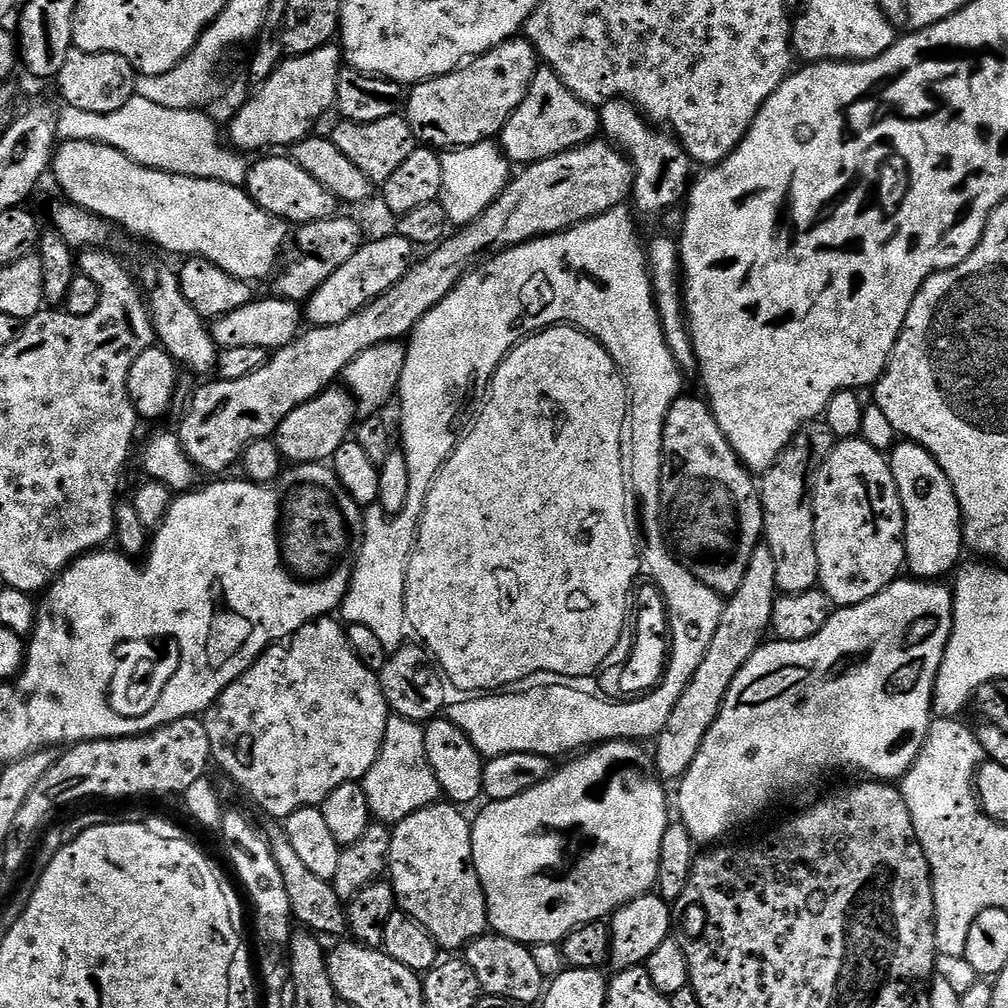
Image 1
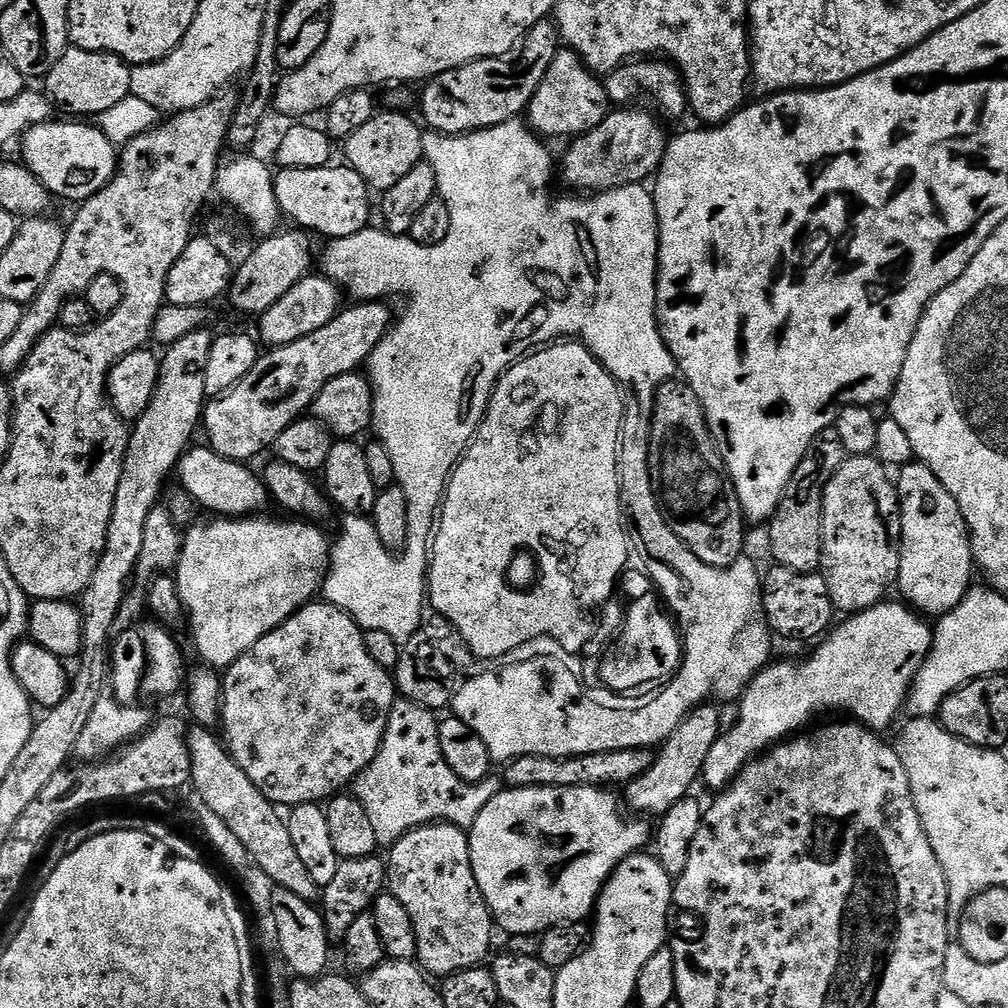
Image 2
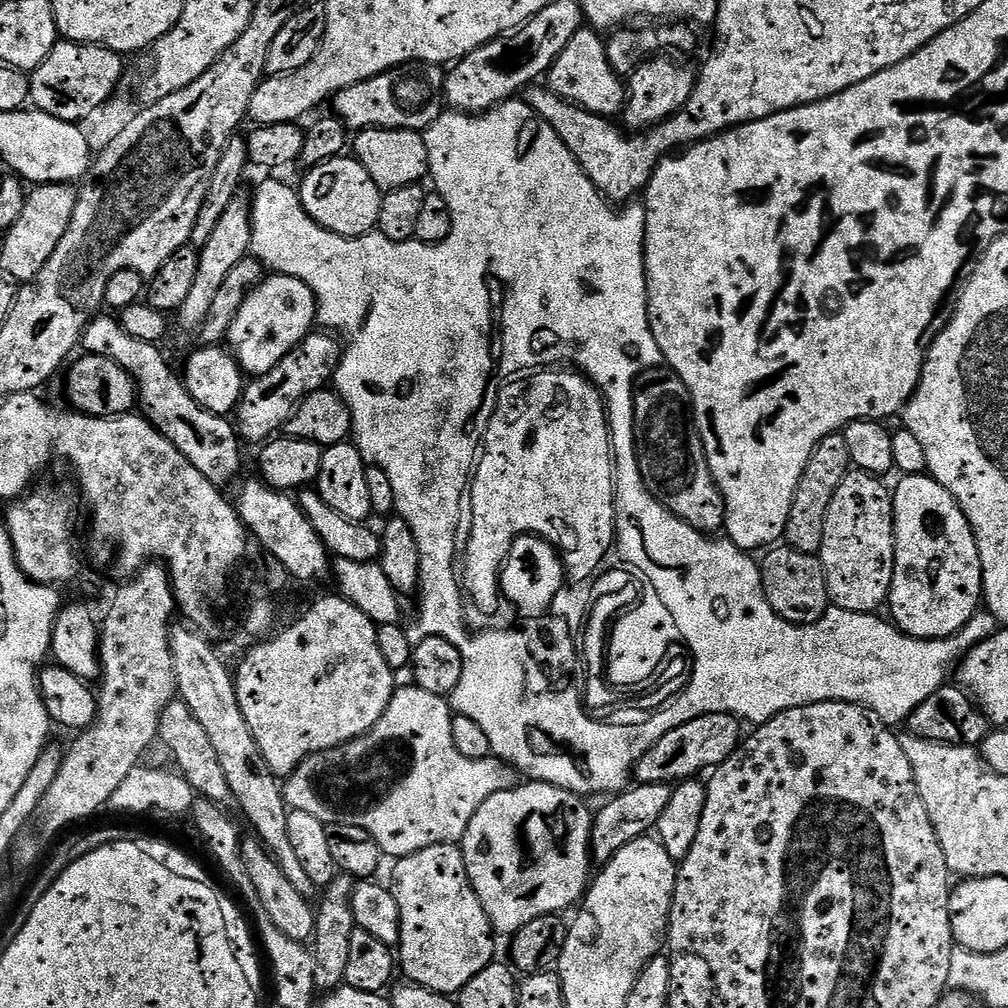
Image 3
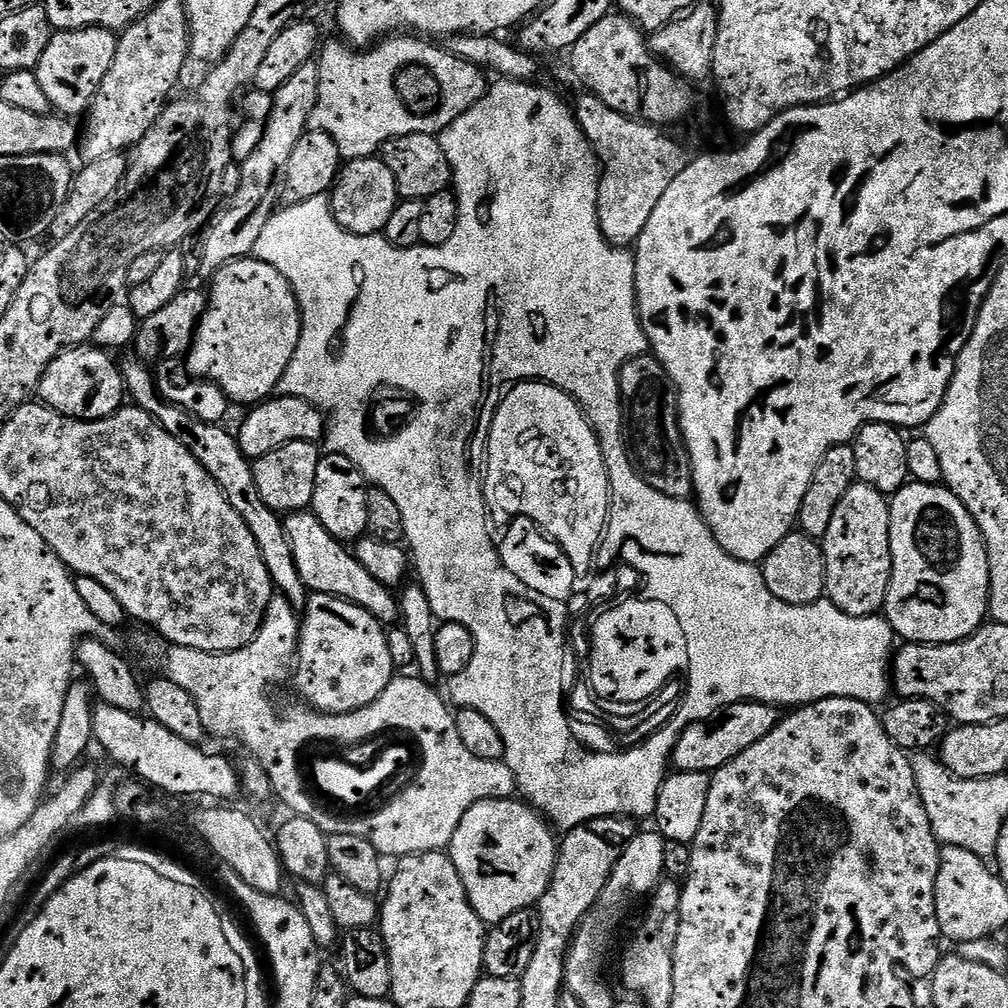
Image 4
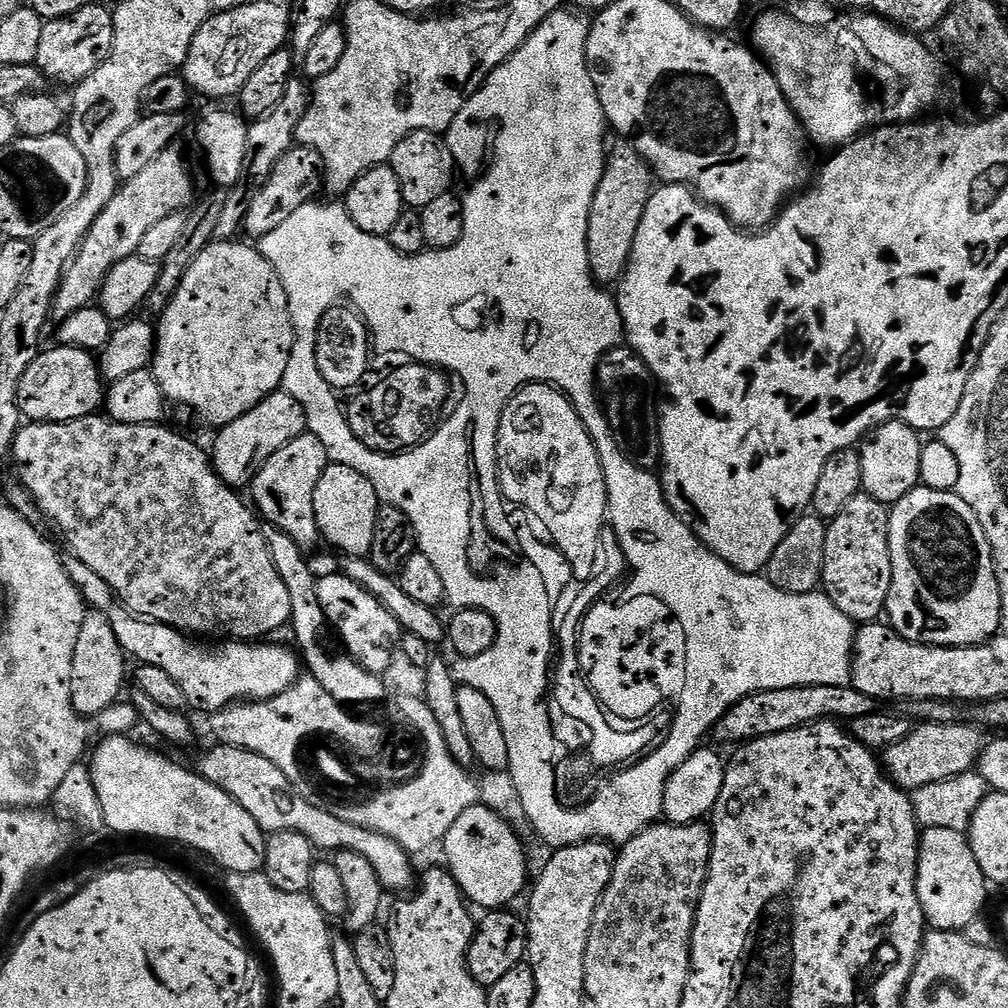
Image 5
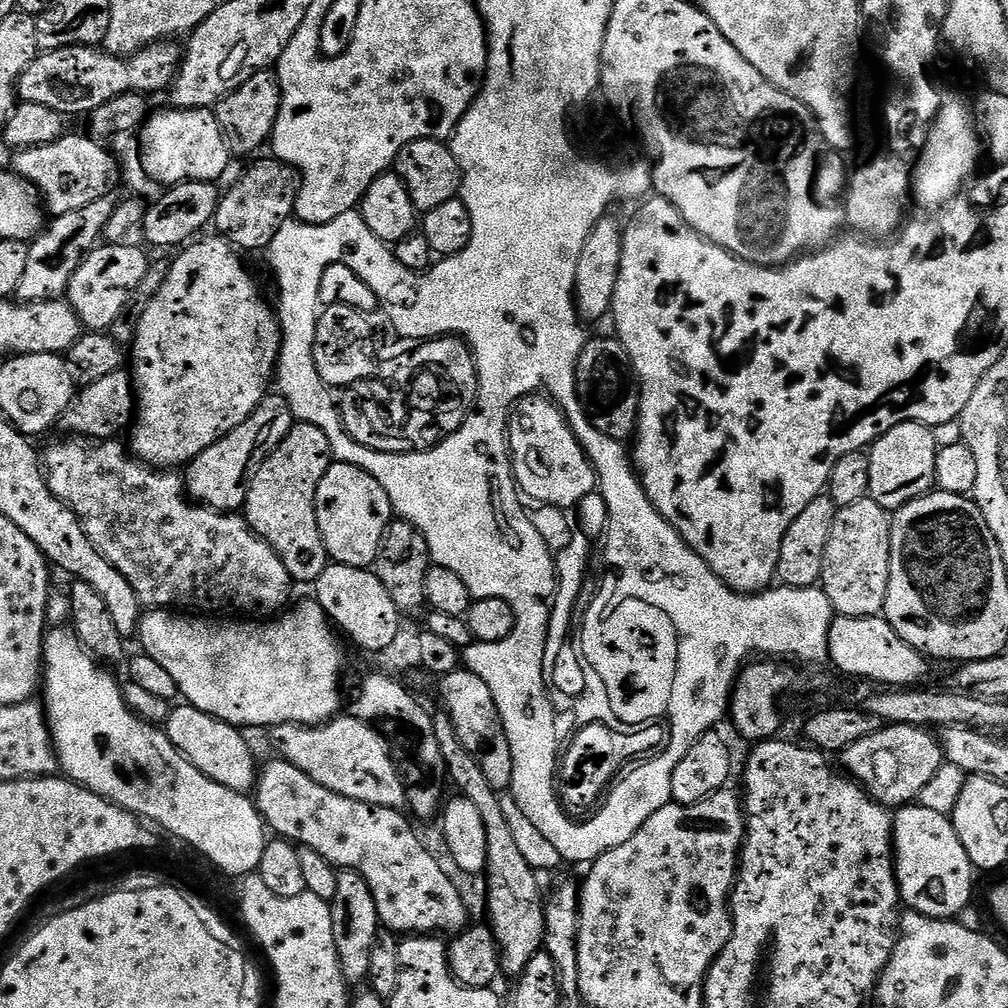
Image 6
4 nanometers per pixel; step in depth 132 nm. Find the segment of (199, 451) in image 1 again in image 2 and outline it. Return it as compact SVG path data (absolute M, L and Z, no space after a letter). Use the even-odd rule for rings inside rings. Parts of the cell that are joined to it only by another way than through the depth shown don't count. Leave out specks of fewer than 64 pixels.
M620 106L609 111L608 116L594 130L575 137L564 156L564 180L573 184L573 189L587 190L589 193L608 192L612 188L625 188L631 184L651 181L660 168L662 158L668 149L669 133L664 133L665 125L655 111L644 106ZM378 300L356 302L351 306L353 308L345 307L337 312L333 320L322 326L322 330L314 330L314 334L306 334L306 338L298 338L298 342L265 351L256 361L254 370L250 370L250 374L246 374L246 378L242 378L238 386L234 386L223 396L215 397L205 407L202 421L202 432L208 435L207 447L231 460L252 462L259 452L264 452L267 448L269 451L275 445L278 434L282 434L286 426L301 419L311 409L318 394L322 394L322 386L326 386L326 382L347 372L363 369L378 342L382 342L382 338L392 327L394 312L392 316L391 310L387 308L389 305Z

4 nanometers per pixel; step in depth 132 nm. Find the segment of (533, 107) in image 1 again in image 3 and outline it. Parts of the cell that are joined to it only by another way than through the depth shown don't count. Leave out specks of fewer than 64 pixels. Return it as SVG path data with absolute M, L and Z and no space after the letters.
M588 26L580 28L578 34L570 38L566 50L558 54L546 74L546 84L562 99L599 116L611 117L612 104L620 106L626 100L626 84L610 66L605 37Z

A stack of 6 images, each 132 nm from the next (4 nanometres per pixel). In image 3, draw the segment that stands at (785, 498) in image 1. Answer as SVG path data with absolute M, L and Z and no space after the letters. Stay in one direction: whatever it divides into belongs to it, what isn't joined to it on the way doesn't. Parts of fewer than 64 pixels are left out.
M842 434L827 436L818 442L806 470L798 482L798 490L794 494L794 502L790 506L790 518L786 518L784 540L787 547L799 552L819 553L822 546L822 534L826 534L826 510L830 510L830 501L838 486L853 471L850 450L846 447L846 438Z

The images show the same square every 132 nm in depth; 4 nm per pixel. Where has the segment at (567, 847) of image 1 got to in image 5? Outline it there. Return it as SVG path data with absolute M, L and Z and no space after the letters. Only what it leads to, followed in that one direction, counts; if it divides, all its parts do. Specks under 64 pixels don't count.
M476 803L462 811L445 834L442 849L448 859L447 871L452 873L465 901L472 903L473 900L480 910L500 910L511 905L508 903L520 891L525 891L529 883L528 860L524 857L524 844L520 840L515 829L485 803Z

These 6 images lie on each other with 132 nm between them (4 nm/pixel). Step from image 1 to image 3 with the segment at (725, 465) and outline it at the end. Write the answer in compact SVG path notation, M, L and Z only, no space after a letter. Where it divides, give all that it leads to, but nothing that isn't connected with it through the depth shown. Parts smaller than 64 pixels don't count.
M667 366L651 368L637 378L632 397L636 461L650 494L682 522L694 526L694 530L719 533L724 526L724 496L710 470L702 438L696 429L686 382Z

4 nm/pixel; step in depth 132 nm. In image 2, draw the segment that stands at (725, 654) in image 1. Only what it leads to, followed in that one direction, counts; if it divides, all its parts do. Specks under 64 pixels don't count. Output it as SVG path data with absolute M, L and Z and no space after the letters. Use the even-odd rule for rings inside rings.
M705 702L700 707L694 708L674 730L674 734L670 734L668 739L659 745L658 755L653 759L651 766L637 780L633 780L623 789L625 796L623 799L626 804L626 799L628 799L629 806L636 811L633 813L643 814L645 817L662 817L666 814L666 810L670 810L670 806L674 806L674 802L685 799L691 793L688 791L695 786L696 780L698 784L706 757L710 754L714 742L718 742L722 734L720 712L715 706L717 707L715 703ZM640 812L645 812L645 814Z

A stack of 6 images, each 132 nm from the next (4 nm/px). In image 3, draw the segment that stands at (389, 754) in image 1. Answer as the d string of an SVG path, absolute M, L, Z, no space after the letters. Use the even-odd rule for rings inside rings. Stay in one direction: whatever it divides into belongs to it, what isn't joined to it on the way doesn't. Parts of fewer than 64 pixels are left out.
M415 684L401 685L393 692L391 702L382 714L382 718L374 725L371 731L358 739L352 740L339 748L339 754L313 759L312 770L307 763L302 763L287 777L283 785L284 800L290 810L305 811L313 815L318 821L327 825L346 825L363 827L375 842L381 853L392 860L417 853L432 844L456 844L463 841L464 834L469 828L470 820L481 808L486 798L506 790L519 787L520 775L511 764L505 763L493 755L486 759L465 758L459 753L453 740L453 717L451 703L443 696L432 694L428 690L422 690ZM390 734L398 734L409 740L412 754L412 767L399 779L399 782L386 795L386 804L378 808L374 814L364 816L367 812L368 802L374 802L374 782L376 772L370 770L370 762L364 758L368 748L380 738L388 738ZM344 755L344 756L340 756ZM323 761L323 762L322 762ZM322 762L322 764L321 764ZM328 812L334 816L328 824Z

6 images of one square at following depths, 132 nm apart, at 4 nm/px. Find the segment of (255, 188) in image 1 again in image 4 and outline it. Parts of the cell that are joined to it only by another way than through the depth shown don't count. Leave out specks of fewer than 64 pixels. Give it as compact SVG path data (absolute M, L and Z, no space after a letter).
M382 158L347 161L341 167L330 193L334 218L347 232L353 232L356 236L381 235L400 201L394 174L390 174L390 166L386 166Z

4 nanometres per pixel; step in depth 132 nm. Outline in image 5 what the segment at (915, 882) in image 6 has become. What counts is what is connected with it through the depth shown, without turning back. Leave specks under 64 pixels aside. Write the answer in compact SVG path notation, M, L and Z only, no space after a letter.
M924 828L920 837L920 853L916 863L916 893L924 911L924 919L937 932L962 932L963 928L982 916L990 885L985 880L968 845L968 837L958 830Z

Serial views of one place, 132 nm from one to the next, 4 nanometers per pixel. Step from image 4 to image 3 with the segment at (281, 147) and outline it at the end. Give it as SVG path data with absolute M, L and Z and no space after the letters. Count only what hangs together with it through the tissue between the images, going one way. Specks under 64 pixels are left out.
M241 194L226 206L226 214L218 218L218 226L214 226L214 234L198 252L198 274L194 278L194 286L190 286L190 295L178 310L180 324L186 331L195 333L204 325L206 314L210 314L210 306L214 306L214 297L222 290L222 282L230 278L230 270L238 266L252 251L252 202L247 195Z

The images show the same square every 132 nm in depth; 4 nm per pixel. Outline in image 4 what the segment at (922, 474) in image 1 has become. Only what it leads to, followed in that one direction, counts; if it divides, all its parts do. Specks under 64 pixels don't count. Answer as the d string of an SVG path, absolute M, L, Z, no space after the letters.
M909 482L890 500L892 577L882 609L901 641L913 644L953 644L973 636L989 619L990 566L982 534L966 506L946 486Z

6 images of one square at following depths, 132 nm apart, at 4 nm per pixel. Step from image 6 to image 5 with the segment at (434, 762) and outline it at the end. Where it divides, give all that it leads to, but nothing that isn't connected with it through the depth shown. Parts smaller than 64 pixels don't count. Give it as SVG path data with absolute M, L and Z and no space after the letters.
M271 526L264 528L264 537L270 550L270 558L274 558L274 567L278 569L278 575L282 577L286 590L290 590L290 630L294 632L299 646L297 649L307 673L318 680L330 697L343 706L368 704L371 700L382 699L384 692L386 693L386 685L377 673L367 672L357 660L334 658L322 644L322 634L328 624L316 593L318 576L317 573L312 573L312 568L304 557L307 556L305 549L300 548L288 534L282 534L282 530Z

